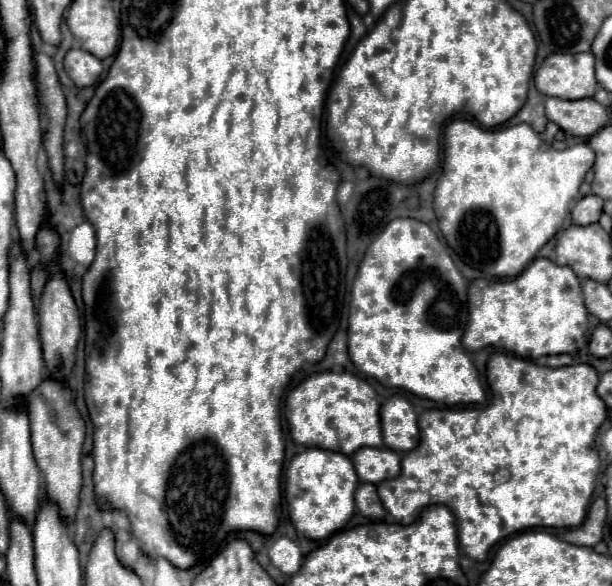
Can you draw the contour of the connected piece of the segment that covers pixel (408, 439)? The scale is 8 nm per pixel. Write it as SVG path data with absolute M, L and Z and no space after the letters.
M393 395L381 405L381 429L383 443L393 451L407 453L419 443L417 415L411 403L401 395Z

